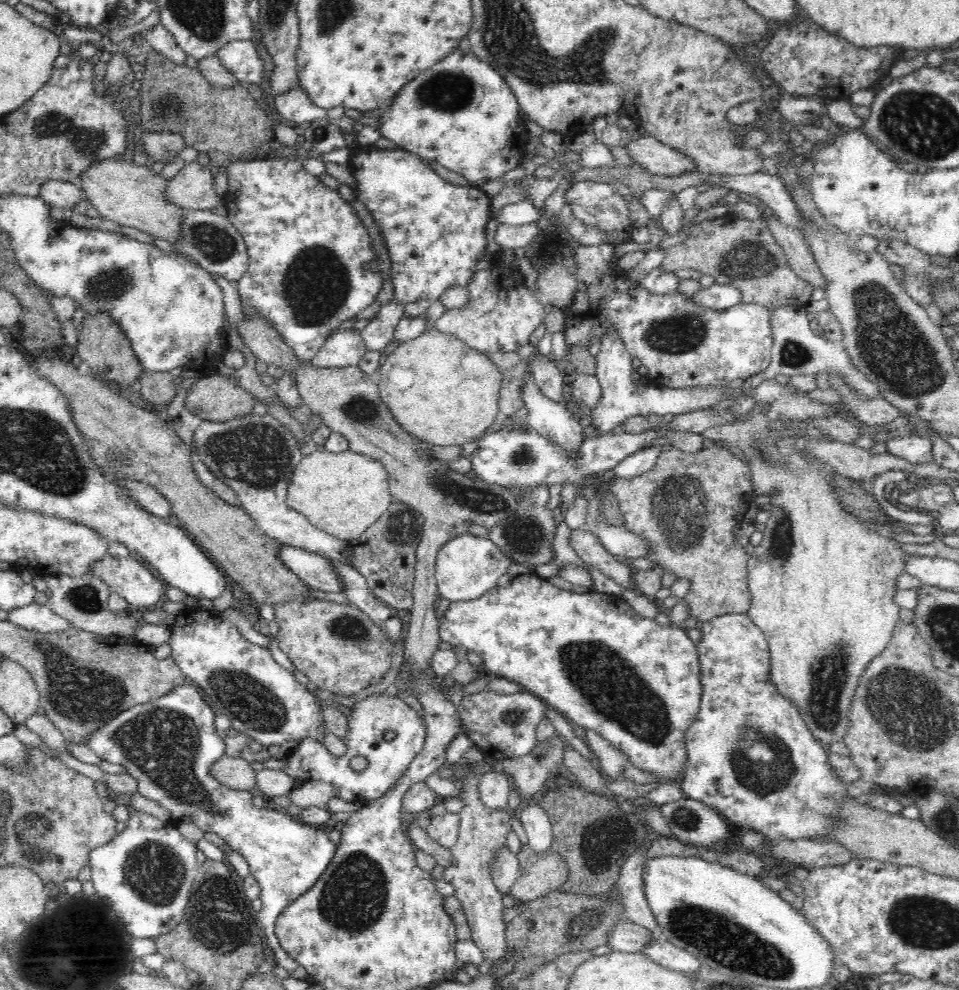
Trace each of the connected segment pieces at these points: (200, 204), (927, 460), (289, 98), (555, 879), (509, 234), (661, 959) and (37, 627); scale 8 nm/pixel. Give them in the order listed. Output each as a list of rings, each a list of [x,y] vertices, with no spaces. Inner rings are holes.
[[[198,160],[185,163],[168,182],[166,195],[170,201],[193,210],[214,210],[223,206],[223,197],[216,194],[210,166],[202,166]]]
[[[917,434],[903,435],[887,440],[888,452],[904,458],[912,464],[932,464],[934,460],[934,442]]]
[[[300,82],[275,96],[275,111],[289,122],[302,124],[312,122],[326,115],[326,109],[320,108],[308,95],[306,88]]]
[[[524,844],[519,850],[521,872],[518,881],[509,894],[517,901],[532,902],[550,892],[560,891],[560,886],[568,880],[570,870],[567,859],[562,853],[536,851],[530,844]]]
[[[538,221],[526,224],[508,224],[501,222],[494,235],[494,243],[502,250],[521,253],[538,236],[542,234],[542,229]]]
[[[652,940],[642,952],[666,968],[695,974],[702,968],[703,962],[687,950],[678,948],[668,940]]]
[[[29,604],[8,613],[8,620],[20,628],[38,631],[41,634],[60,634],[73,628],[72,621],[57,615],[47,604]]]

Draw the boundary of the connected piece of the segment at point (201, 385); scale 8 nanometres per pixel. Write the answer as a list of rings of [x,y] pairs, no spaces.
[[[213,372],[188,388],[185,407],[202,420],[225,421],[252,412],[255,400],[236,377]]]

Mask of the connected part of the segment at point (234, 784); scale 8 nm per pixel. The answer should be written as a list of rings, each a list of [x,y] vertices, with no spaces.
[[[222,756],[222,759],[212,770],[212,775],[230,789],[236,791],[249,791],[258,784],[258,772],[251,764],[242,758]]]

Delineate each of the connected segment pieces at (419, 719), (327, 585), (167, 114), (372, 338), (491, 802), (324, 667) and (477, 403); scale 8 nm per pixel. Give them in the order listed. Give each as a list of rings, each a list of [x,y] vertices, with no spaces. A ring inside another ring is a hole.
[[[386,690],[354,702],[347,722],[348,734],[343,740],[346,745],[344,756],[336,758],[321,742],[308,736],[299,742],[298,748],[287,758],[284,771],[296,782],[330,781],[337,786],[337,797],[347,802],[360,804],[382,799],[409,772],[416,756],[423,752],[427,738],[425,718],[398,695],[394,695],[394,691]],[[358,756],[368,760],[368,766],[361,772],[350,767],[352,758]]]
[[[282,544],[280,557],[288,568],[313,589],[344,593],[344,579],[340,577],[338,567],[326,557],[287,544]]]
[[[152,53],[144,62],[140,72],[140,112],[146,130],[181,132],[185,146],[194,147],[210,158],[210,166],[228,166],[242,154],[259,153],[263,143],[274,140],[276,125],[263,103],[254,99],[247,90],[236,84],[232,88],[220,89],[204,77],[198,68],[177,66],[162,54]]]
[[[392,299],[382,305],[371,322],[361,331],[367,350],[370,352],[384,352],[388,344],[392,344],[395,331],[400,320],[405,318],[406,303]]]
[[[487,769],[481,777],[479,786],[482,801],[495,810],[506,809],[511,785],[504,772]]]
[[[310,600],[274,606],[279,632],[280,650],[295,668],[304,672],[312,687],[320,687],[337,694],[360,692],[368,684],[380,682],[390,669],[394,642],[382,632],[372,619],[355,605],[336,601]]]
[[[434,326],[424,332],[421,336],[412,337],[410,340],[405,340],[395,344],[395,349],[388,355],[388,358],[384,360],[384,363],[380,365],[378,370],[379,379],[379,394],[382,401],[388,405],[390,411],[398,423],[402,424],[404,429],[410,431],[410,433],[420,437],[420,439],[426,439],[430,441],[432,446],[434,445],[451,445],[451,444],[464,444],[469,441],[474,441],[476,438],[480,438],[484,435],[489,426],[494,423],[499,412],[499,400],[500,400],[500,386],[502,384],[503,376],[502,371],[498,368],[498,365],[488,357],[487,353],[480,352],[475,348],[470,347],[468,343],[464,342],[460,337],[456,337],[454,334],[449,334],[448,332],[441,332],[437,330]]]

